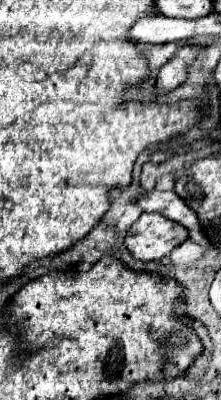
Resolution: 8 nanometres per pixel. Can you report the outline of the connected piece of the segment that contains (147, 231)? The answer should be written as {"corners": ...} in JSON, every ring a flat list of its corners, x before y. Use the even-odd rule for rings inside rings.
{"corners":[[143,212,139,220,129,228,125,246,139,260,159,260,171,254,173,248,189,238,185,226,167,220,159,212]]}

